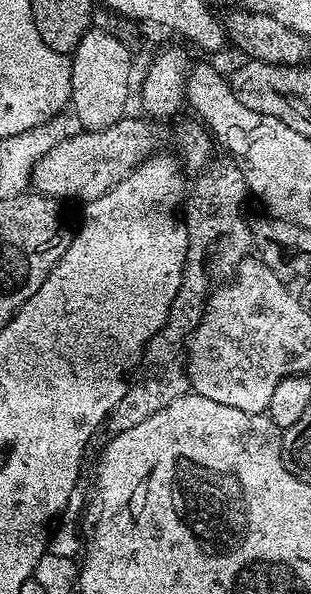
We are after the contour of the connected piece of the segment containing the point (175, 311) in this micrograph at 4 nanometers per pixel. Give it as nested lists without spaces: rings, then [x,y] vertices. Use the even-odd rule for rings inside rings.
[[[192,254],[192,258],[186,258],[186,261],[188,262],[188,274],[182,272],[180,291],[176,293],[170,304],[166,324],[162,324],[162,328],[158,328],[158,332],[150,336],[150,340],[145,344],[144,351],[140,353],[127,379],[122,400],[118,400],[118,404],[106,419],[107,429],[110,428],[109,431],[112,434],[120,434],[126,428],[135,428],[137,424],[142,424],[142,420],[150,420],[154,412],[166,408],[170,400],[189,393],[186,351],[192,334],[196,330],[196,325],[199,324],[196,321],[196,302],[200,302],[200,298],[208,301],[210,293],[204,288],[204,266],[210,268],[212,276],[219,275],[224,268],[220,265],[220,261],[200,262],[196,254]]]

